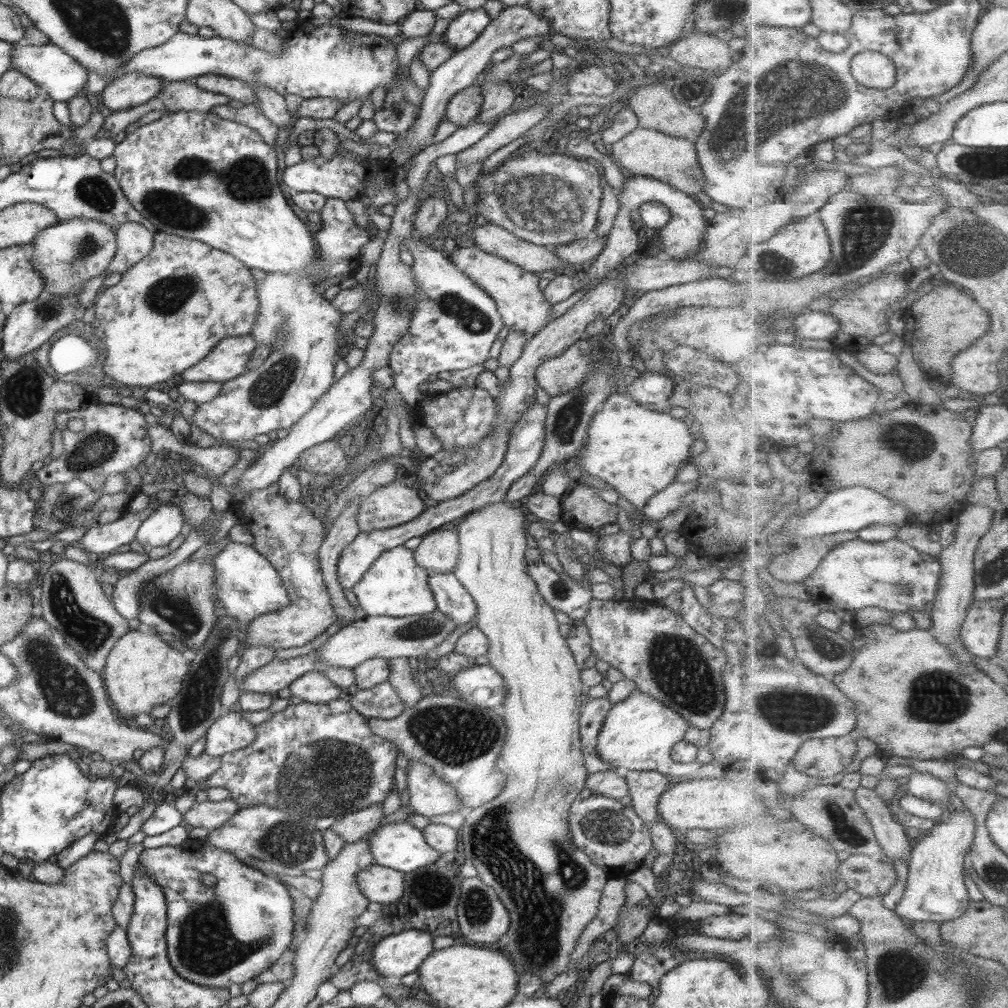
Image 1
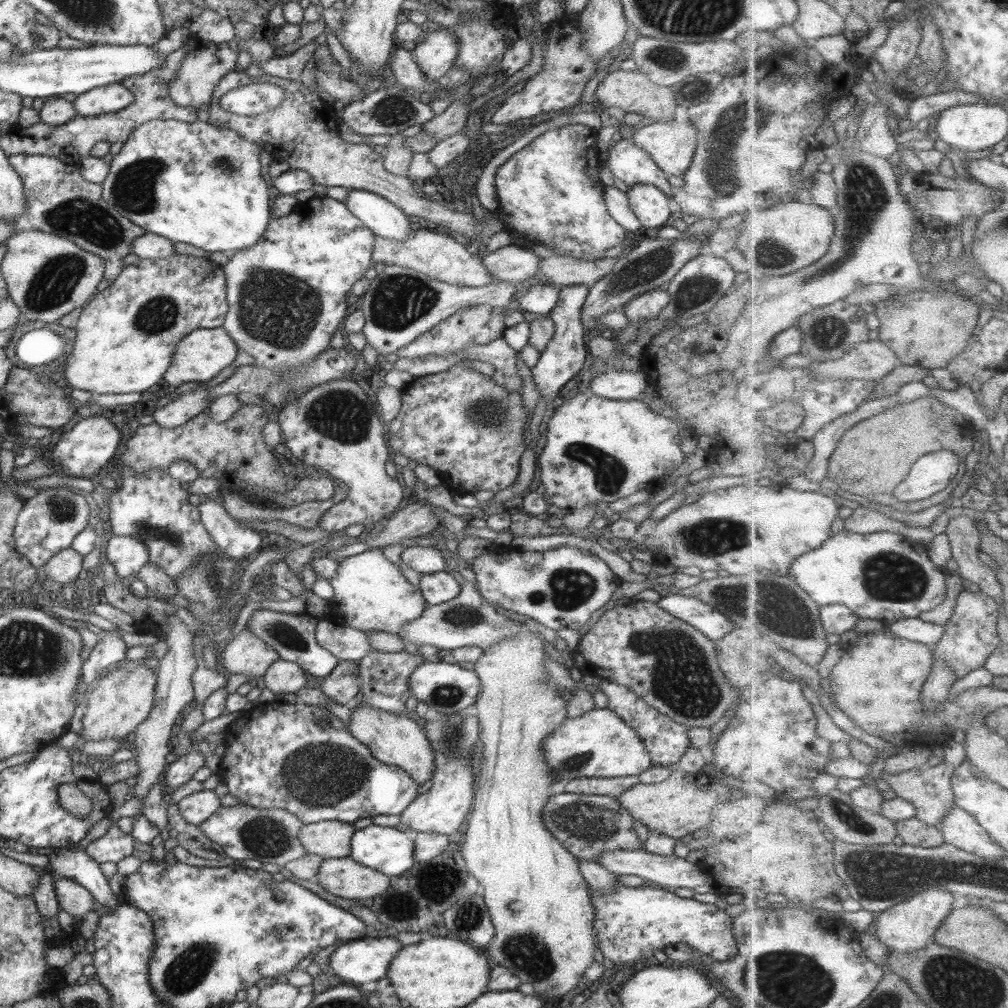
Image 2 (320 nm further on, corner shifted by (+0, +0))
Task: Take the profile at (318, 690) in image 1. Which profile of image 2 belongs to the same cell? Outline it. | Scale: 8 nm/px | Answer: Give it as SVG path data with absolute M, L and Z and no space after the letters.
M276 660L264 674L264 686L276 696L296 694L306 686L306 671L298 664Z

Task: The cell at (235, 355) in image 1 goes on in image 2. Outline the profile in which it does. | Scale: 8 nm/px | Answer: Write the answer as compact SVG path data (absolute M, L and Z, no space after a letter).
M224 328L197 329L180 339L174 349L171 365L166 369L163 378L168 384L175 387L184 384L184 382L207 382L234 362L237 351L236 343L224 331Z

